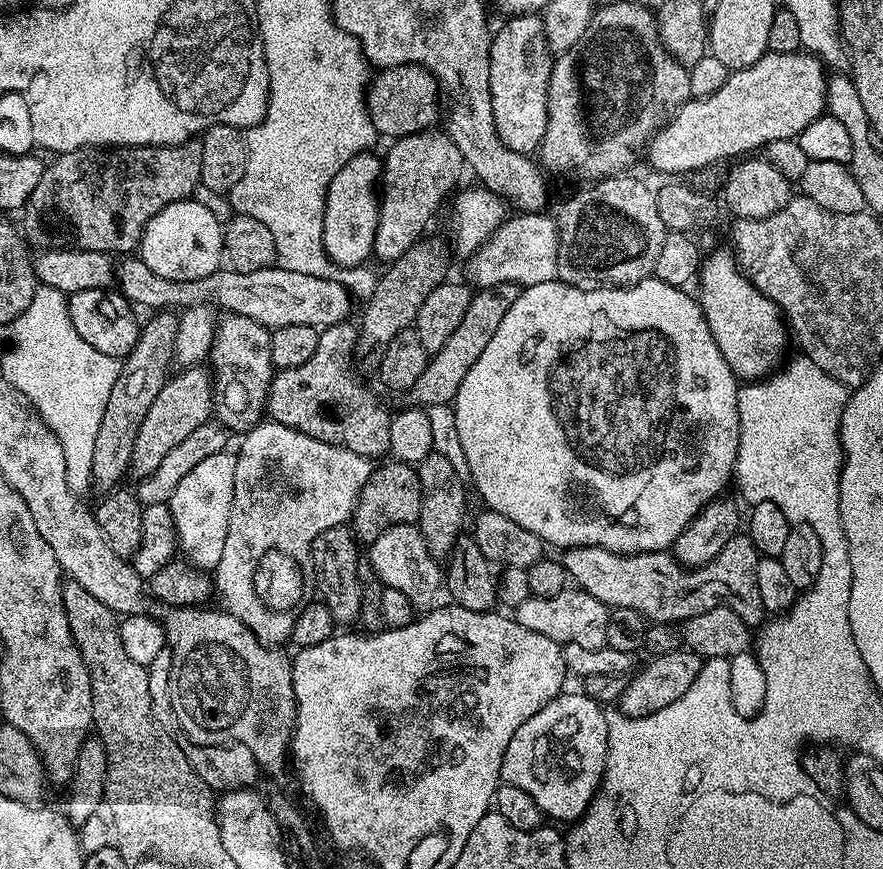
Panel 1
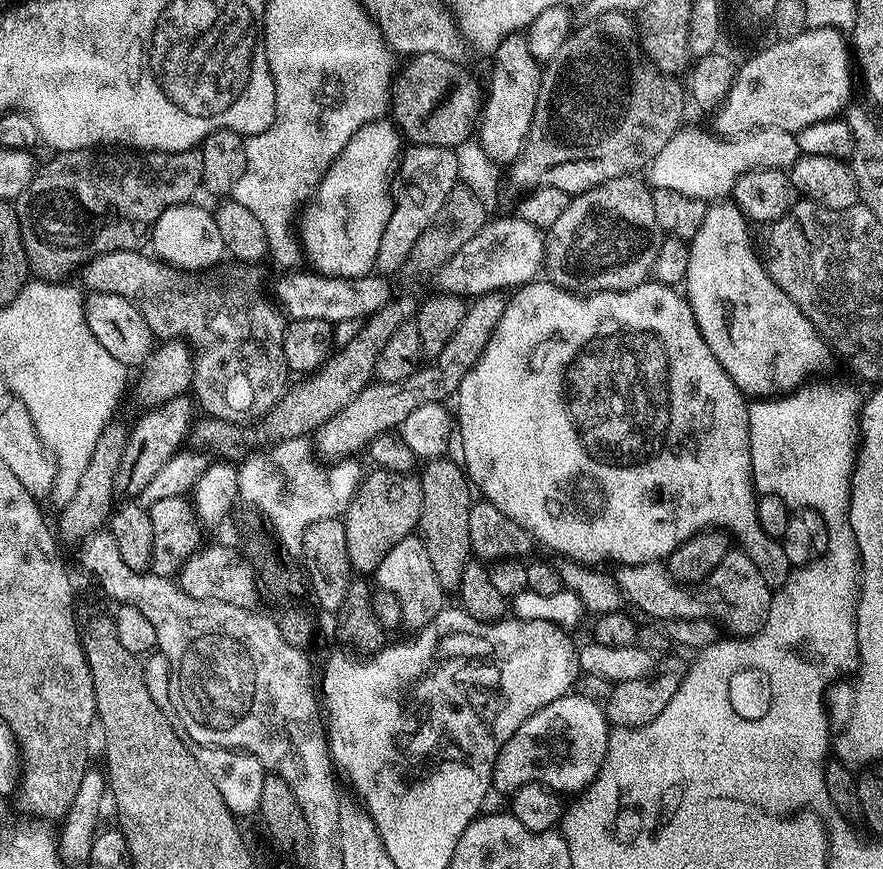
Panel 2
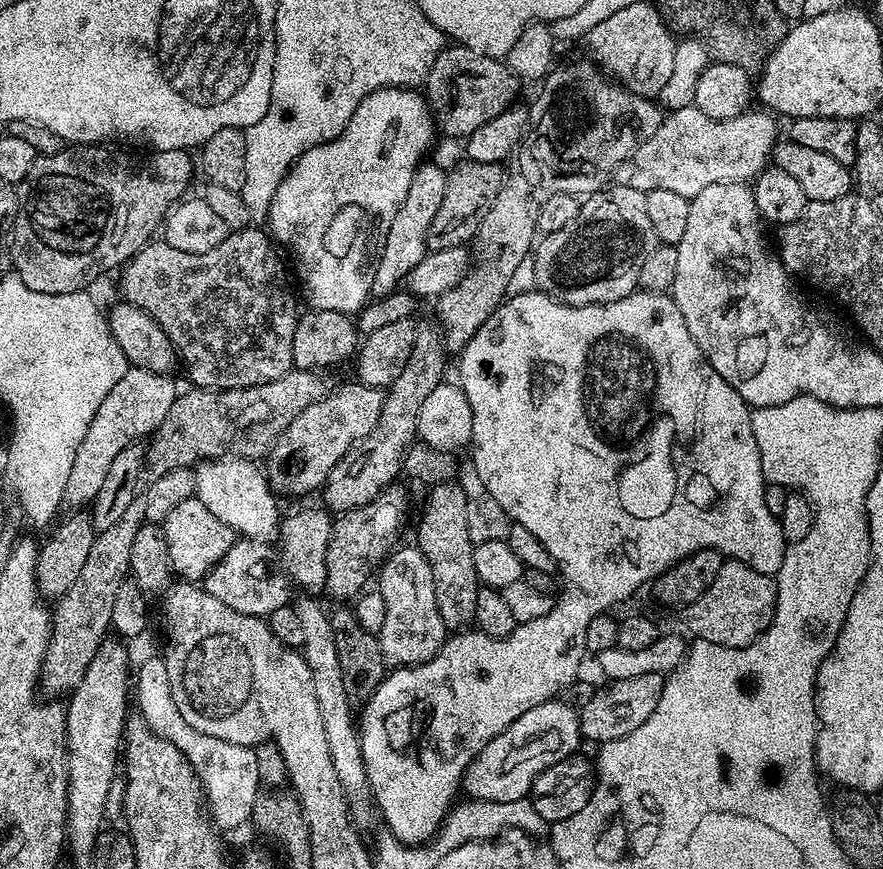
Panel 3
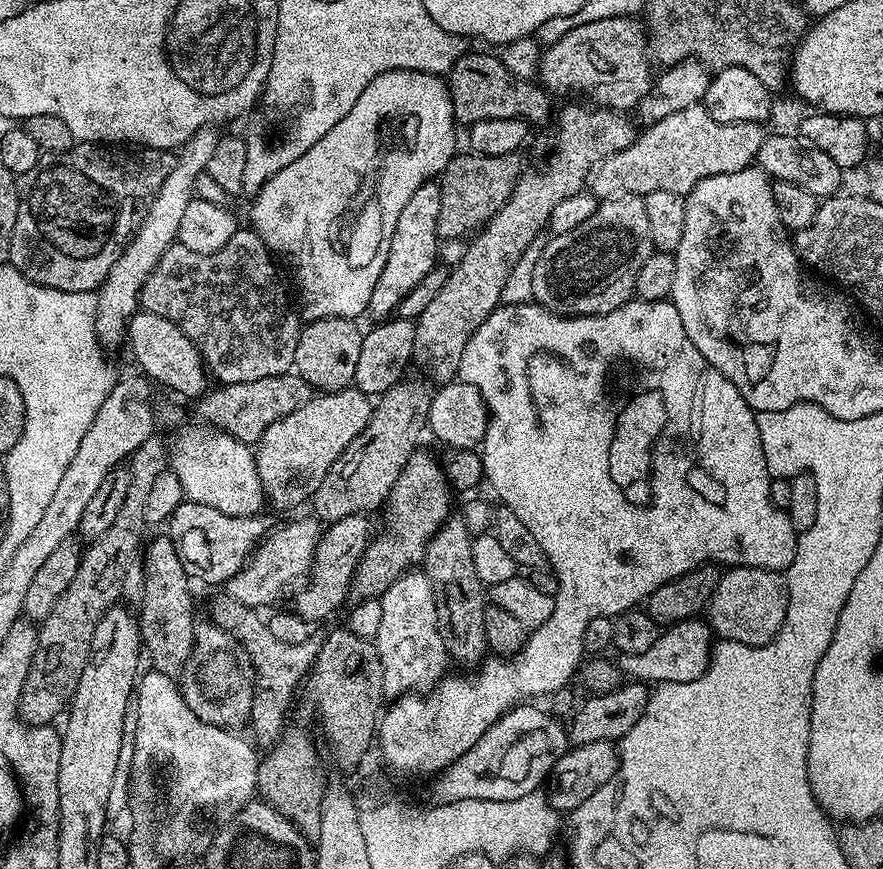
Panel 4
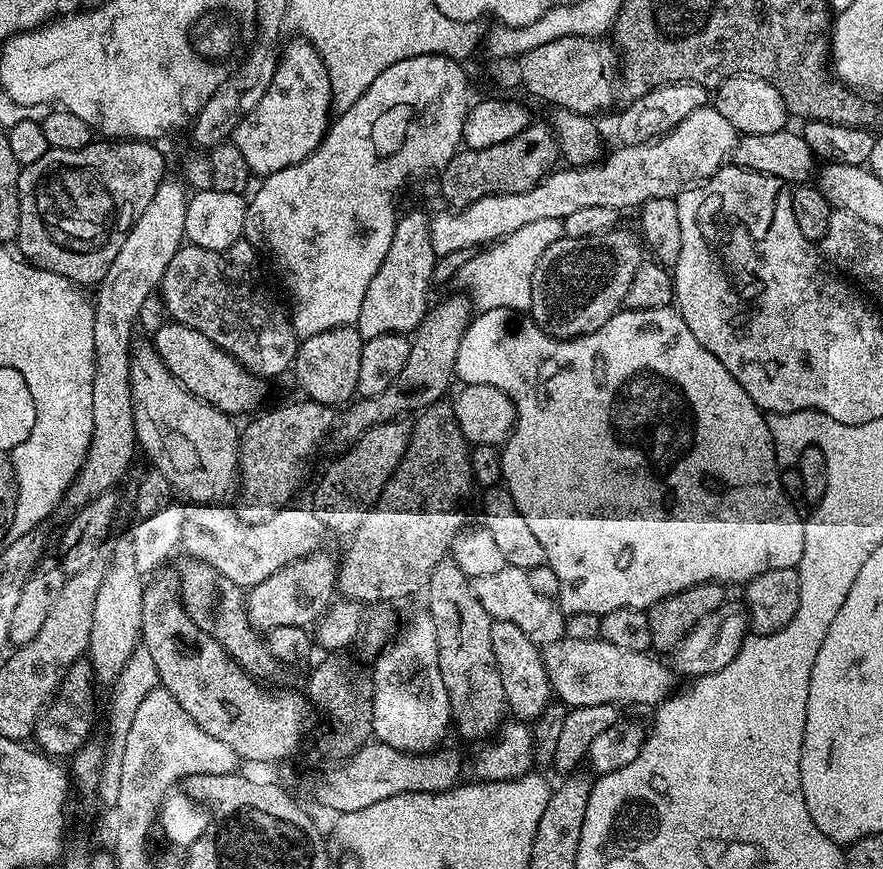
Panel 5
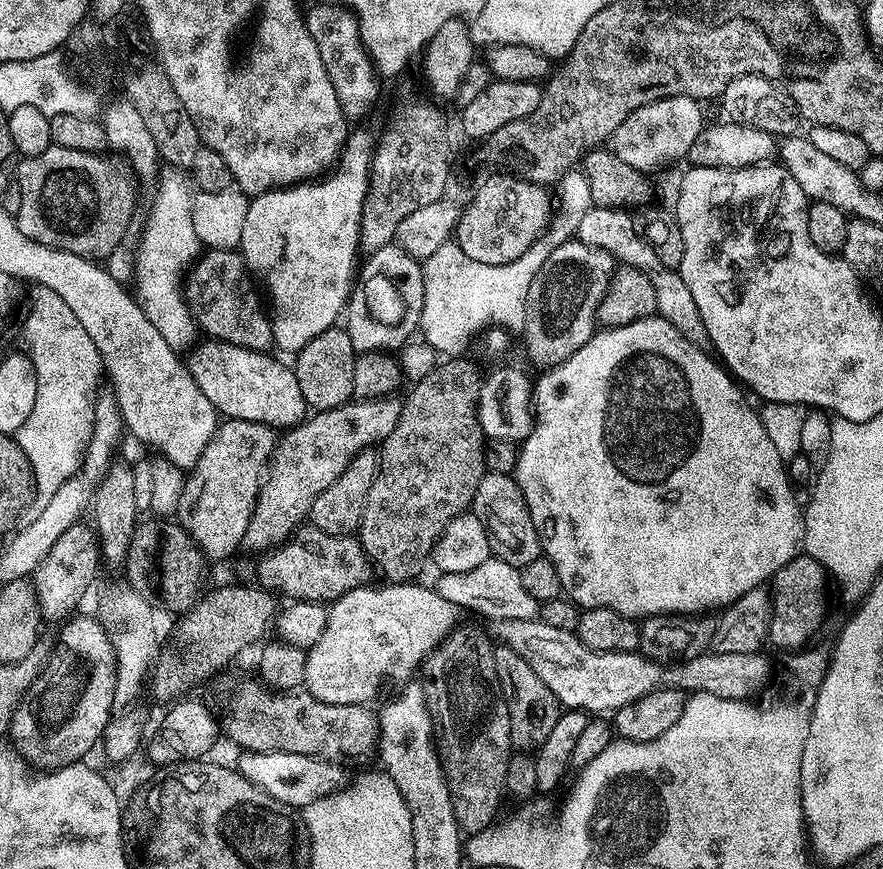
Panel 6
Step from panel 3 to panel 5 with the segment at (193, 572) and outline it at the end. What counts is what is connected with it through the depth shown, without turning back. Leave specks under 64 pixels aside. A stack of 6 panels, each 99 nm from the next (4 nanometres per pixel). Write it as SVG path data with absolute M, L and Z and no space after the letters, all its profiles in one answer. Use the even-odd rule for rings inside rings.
M192 504L184 509L180 548L191 559L201 560L212 566L225 578L243 590L258 586L290 562L309 556L321 547L322 525L311 507L289 506L270 514L266 522L246 522L228 506L215 504Z

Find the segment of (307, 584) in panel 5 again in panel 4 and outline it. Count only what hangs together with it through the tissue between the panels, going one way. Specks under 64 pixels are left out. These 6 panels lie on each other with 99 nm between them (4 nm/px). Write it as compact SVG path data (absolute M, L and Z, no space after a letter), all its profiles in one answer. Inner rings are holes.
M367 515L342 518L331 521L321 531L310 579L303 585L304 592L295 593L297 596L294 611L304 620L324 622L328 620L326 618L331 612L338 611L342 606L345 607L348 591L354 578L354 570L374 535L374 524L368 520L371 519Z

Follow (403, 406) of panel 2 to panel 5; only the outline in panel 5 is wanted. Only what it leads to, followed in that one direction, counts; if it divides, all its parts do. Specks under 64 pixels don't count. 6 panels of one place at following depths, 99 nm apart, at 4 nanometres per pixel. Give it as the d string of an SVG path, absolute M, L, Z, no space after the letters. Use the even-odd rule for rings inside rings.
M299 398L293 404L272 408L253 415L252 420L239 433L240 463L238 465L238 514L246 522L266 522L270 514L289 507L292 495L304 480L308 459L324 440L324 435L333 431L338 416L331 407L307 398Z

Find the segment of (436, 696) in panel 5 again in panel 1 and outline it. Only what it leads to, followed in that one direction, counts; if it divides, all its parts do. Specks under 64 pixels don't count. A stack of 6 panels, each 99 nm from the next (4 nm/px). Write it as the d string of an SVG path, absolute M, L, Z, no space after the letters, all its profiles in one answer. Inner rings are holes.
M395 524L371 541L366 548L366 558L374 566L380 583L385 588L406 594L417 613L433 612L449 607L450 597L446 583L446 572L441 561L430 554L416 524Z

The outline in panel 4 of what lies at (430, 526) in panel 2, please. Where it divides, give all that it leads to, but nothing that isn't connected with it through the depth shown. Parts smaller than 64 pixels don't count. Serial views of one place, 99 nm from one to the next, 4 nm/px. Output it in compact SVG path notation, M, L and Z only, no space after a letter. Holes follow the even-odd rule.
M460 518L445 520L424 552L422 568L427 572L428 581L434 590L438 630L442 634L442 642L449 657L455 663L457 660L460 664L475 665L489 655L490 649L486 642L484 625L486 586L474 570L473 539Z

